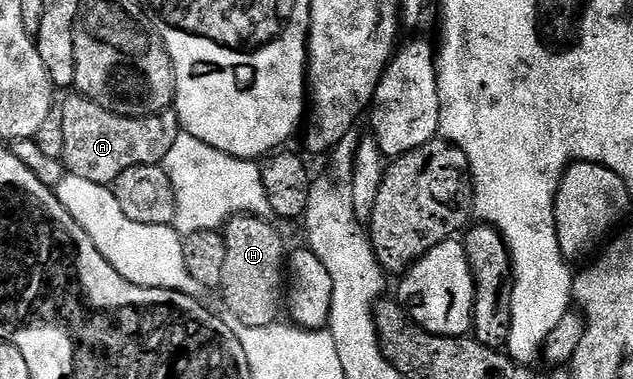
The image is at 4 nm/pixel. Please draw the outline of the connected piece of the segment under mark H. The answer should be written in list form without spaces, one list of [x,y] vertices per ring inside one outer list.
[[[237,215],[223,228],[227,245],[227,261],[223,265],[223,281],[219,294],[225,298],[225,311],[239,317],[248,327],[269,327],[278,322],[283,311],[283,300],[287,295],[287,250],[281,235],[272,227],[269,219],[259,219],[256,215]]]

